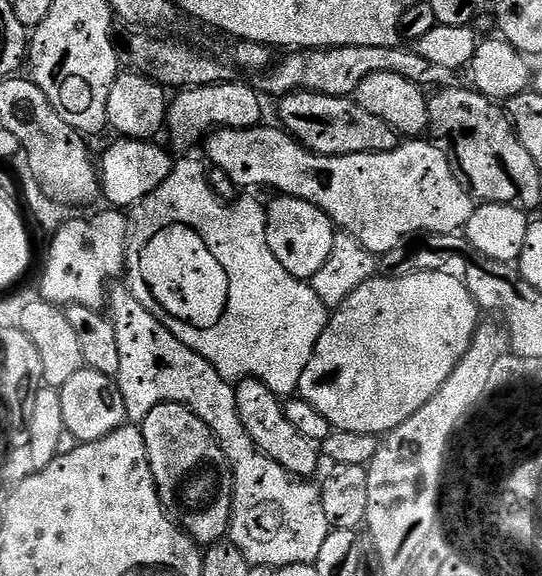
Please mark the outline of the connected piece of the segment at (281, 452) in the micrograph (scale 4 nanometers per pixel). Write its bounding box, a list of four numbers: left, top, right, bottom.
[235,377,321,479]

